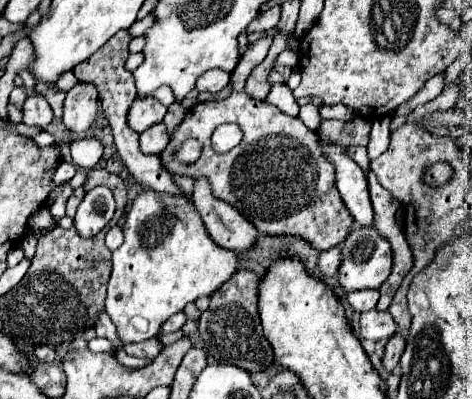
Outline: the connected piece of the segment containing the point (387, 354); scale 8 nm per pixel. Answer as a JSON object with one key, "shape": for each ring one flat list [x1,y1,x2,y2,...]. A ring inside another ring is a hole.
{"shape":[[396,333,394,337,388,339,386,349,384,349,384,357,382,357,382,365,388,373,392,373,392,369,398,365,402,351,404,351,404,337,400,333]]}

